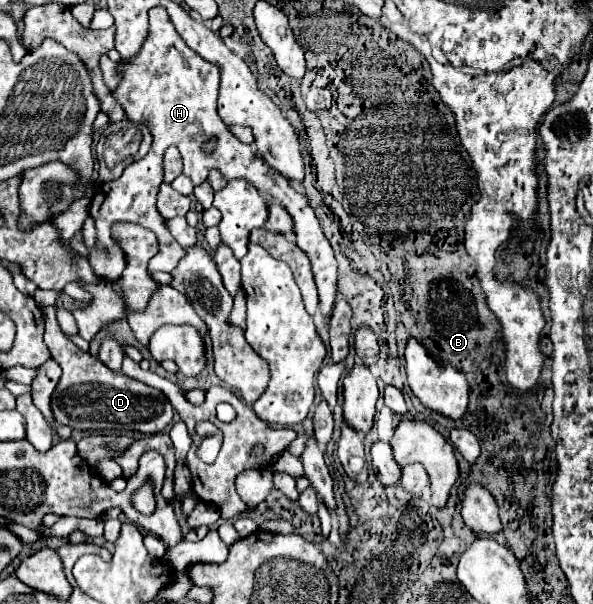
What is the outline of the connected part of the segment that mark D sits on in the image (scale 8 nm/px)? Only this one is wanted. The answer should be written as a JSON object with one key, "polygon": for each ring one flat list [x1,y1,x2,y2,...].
{"polygon":[[44,307,46,331,44,341,52,353,52,359,62,367,62,377,52,393,52,415,58,425,72,429,130,429,144,435,160,433,174,415,172,405,158,389,152,389,122,373,110,371,100,359,78,349,60,329,56,321,56,307]]}

